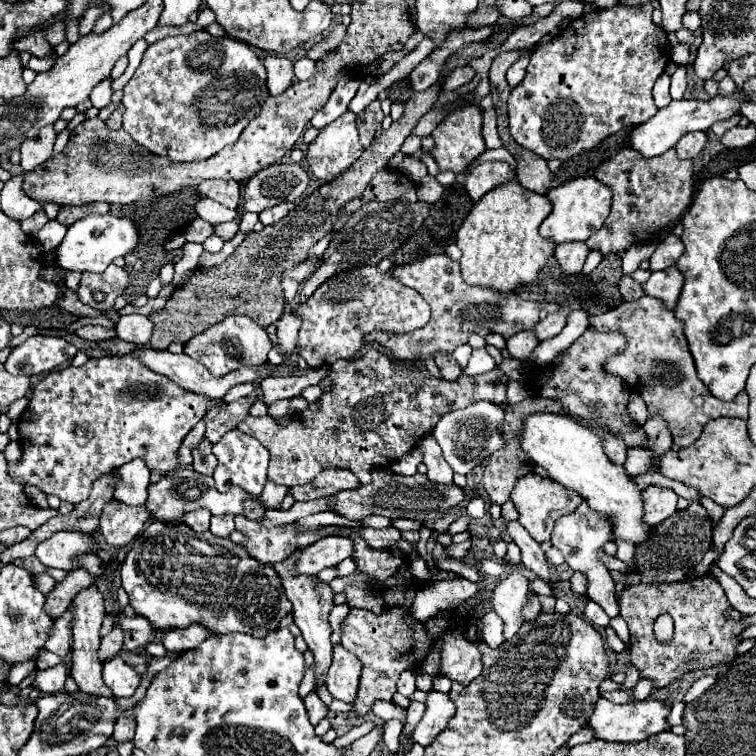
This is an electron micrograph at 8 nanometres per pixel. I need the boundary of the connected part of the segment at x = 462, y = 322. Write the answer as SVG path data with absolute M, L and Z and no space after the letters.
M433 254L413 264L397 266L391 270L391 274L399 278L401 284L415 288L431 306L431 320L415 332L407 332L407 334L373 332L373 336L369 336L373 342L391 348L391 356L401 362L425 360L425 356L433 356L437 350L453 352L459 344L467 342L469 332L477 332L481 336L485 336L487 332L497 332L507 340L513 334L533 328L539 322L539 310L541 310L539 302L523 300L517 294L493 292L493 288L465 284L465 280L461 278L459 262L451 260L447 254Z

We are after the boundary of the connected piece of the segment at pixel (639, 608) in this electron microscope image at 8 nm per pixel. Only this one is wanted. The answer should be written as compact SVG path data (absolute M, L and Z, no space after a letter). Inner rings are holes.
M705 574L695 582L685 580L661 586L633 584L621 592L619 608L631 632L631 662L637 670L641 670L641 678L651 678L657 688L671 684L687 670L729 662L735 656L735 648L739 644L735 636L743 630L743 626L739 624L741 614L727 602L721 584L711 574ZM661 614L669 614L675 622L675 636L669 644L657 642L653 634L653 622ZM685 660L695 660L695 664L691 668L685 668Z

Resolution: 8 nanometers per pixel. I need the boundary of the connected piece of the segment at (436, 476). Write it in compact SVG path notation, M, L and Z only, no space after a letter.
M433 434L423 436L417 442L417 450L423 454L423 462L427 464L427 478L429 480L439 482L439 484L451 484L453 482L453 470L445 462L441 448L439 448Z

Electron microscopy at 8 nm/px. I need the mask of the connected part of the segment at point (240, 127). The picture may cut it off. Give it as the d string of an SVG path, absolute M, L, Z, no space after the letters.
M205 30L189 36L163 38L147 48L133 78L125 84L121 100L125 106L123 128L137 144L149 148L149 152L157 156L165 156L173 162L201 162L215 156L225 146L235 144L245 130L245 124L261 112L261 104L269 98L265 76L267 72L263 60L241 40L227 36L215 38Z

